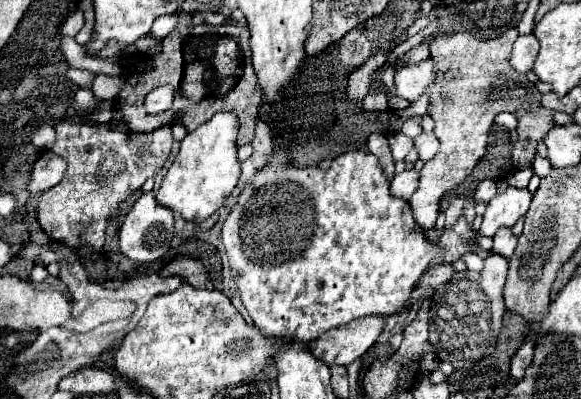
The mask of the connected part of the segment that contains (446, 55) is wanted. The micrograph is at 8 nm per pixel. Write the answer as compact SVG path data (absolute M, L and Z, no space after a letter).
M517 28L507 30L495 40L477 40L469 32L459 32L437 36L431 44L431 58L437 62L437 80L429 88L429 114L435 122L435 136L439 138L441 148L437 156L421 168L419 188L409 200L415 220L425 230L435 226L441 196L461 184L483 158L489 128L499 112L517 112L517 132L521 132L521 140L517 140L511 154L515 168L531 166L531 158L537 152L537 142L543 140L545 132L553 126L553 112L541 106L541 94L537 88L525 78L525 74L513 70L509 64L511 46L517 36Z

